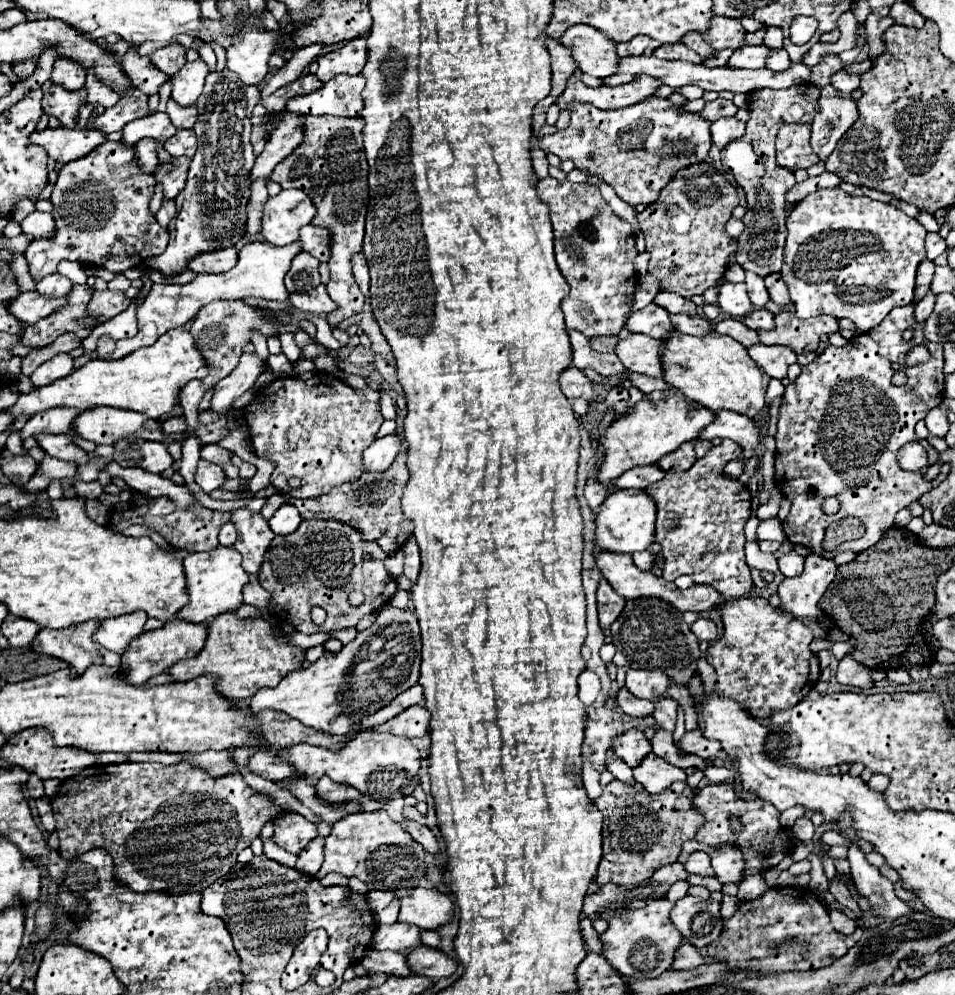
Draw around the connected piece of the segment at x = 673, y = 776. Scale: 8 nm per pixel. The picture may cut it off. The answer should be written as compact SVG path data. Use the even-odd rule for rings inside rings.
M649 753L639 767L633 769L635 781L641 783L649 793L661 793L665 787L671 787L677 781L685 781L687 775L683 769L671 765L663 757Z

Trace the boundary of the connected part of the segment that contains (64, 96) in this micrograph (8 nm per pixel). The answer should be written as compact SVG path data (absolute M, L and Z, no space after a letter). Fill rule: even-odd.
M53 85L49 93L43 94L43 111L55 115L65 127L75 127L75 117L85 103L85 95L85 89L79 93L67 93L65 89L59 89L59 85Z

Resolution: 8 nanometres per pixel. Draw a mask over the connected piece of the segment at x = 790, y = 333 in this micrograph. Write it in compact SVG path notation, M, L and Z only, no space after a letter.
M783 311L775 317L777 327L771 331L757 331L759 341L763 345L787 345L795 353L817 351L821 343L821 335L839 333L839 321L831 315L819 315L813 319L799 319L791 311Z

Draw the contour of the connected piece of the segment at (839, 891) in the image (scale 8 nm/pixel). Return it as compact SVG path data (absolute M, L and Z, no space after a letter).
M837 877L829 883L829 891L833 893L833 897L843 905L843 907L849 907L857 917L863 917L863 911L861 911L861 907L859 907L859 903L853 899L853 895L851 895L851 891L847 889L847 885L843 885Z

